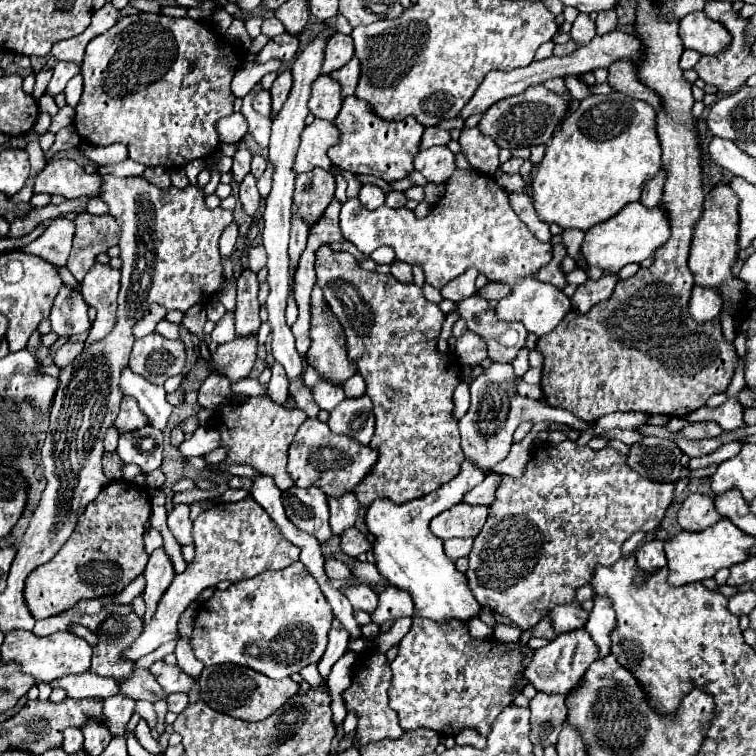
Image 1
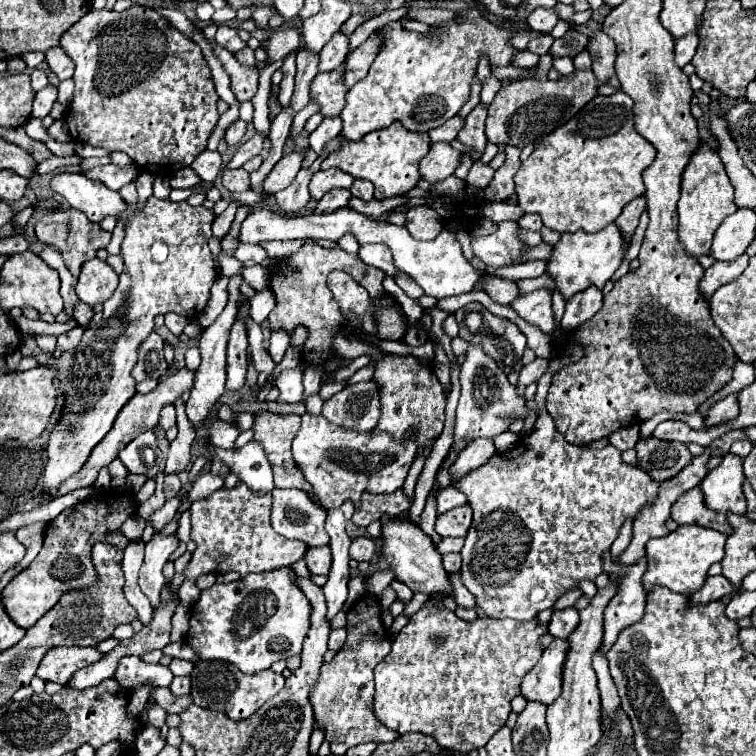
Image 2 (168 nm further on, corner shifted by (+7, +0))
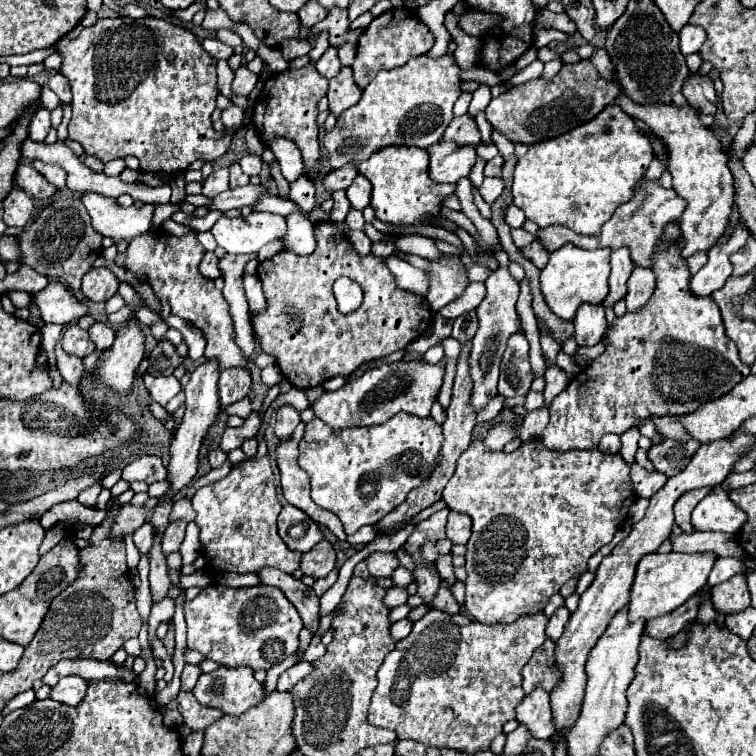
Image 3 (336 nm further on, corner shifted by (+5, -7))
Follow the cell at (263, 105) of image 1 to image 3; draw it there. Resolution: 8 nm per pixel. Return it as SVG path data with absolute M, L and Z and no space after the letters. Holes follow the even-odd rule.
M240 67L240 69L234 73L232 91L234 91L236 95L244 95L244 97L246 97L246 95L254 89L256 83L258 83L258 75L250 73L246 67Z

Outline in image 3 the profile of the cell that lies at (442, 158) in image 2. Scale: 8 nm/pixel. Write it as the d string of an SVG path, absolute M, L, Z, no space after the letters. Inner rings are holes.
M442 139L436 145L426 147L426 151L430 155L428 173L430 173L430 179L436 183L458 183L462 177L470 175L474 163L476 163L476 149L472 145L458 145L458 143Z

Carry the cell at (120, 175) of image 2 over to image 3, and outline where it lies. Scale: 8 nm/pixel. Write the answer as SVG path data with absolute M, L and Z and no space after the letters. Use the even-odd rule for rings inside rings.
M30 159L30 165L42 173L50 183L54 183L58 189L66 187L66 171L60 165L52 165L52 163L42 163L38 159Z

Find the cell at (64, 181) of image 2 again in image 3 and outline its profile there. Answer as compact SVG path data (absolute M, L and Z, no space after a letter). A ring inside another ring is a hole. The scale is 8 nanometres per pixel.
M100 193L82 195L82 203L92 217L92 227L104 237L112 237L118 241L132 241L138 235L144 235L150 227L154 205L144 205L140 209L122 207L112 197L104 197Z

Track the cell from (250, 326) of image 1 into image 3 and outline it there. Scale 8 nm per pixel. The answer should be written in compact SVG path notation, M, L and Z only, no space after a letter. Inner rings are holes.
M242 369L222 371L220 379L218 379L220 403L230 405L230 403L236 403L236 401L244 399L250 385L252 385L252 379L250 379L248 371L242 371Z

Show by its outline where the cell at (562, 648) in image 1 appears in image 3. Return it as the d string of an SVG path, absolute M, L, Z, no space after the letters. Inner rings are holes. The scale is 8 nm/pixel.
M542 689L524 697L516 709L516 721L524 725L532 737L550 739L556 731L550 709L550 697Z

